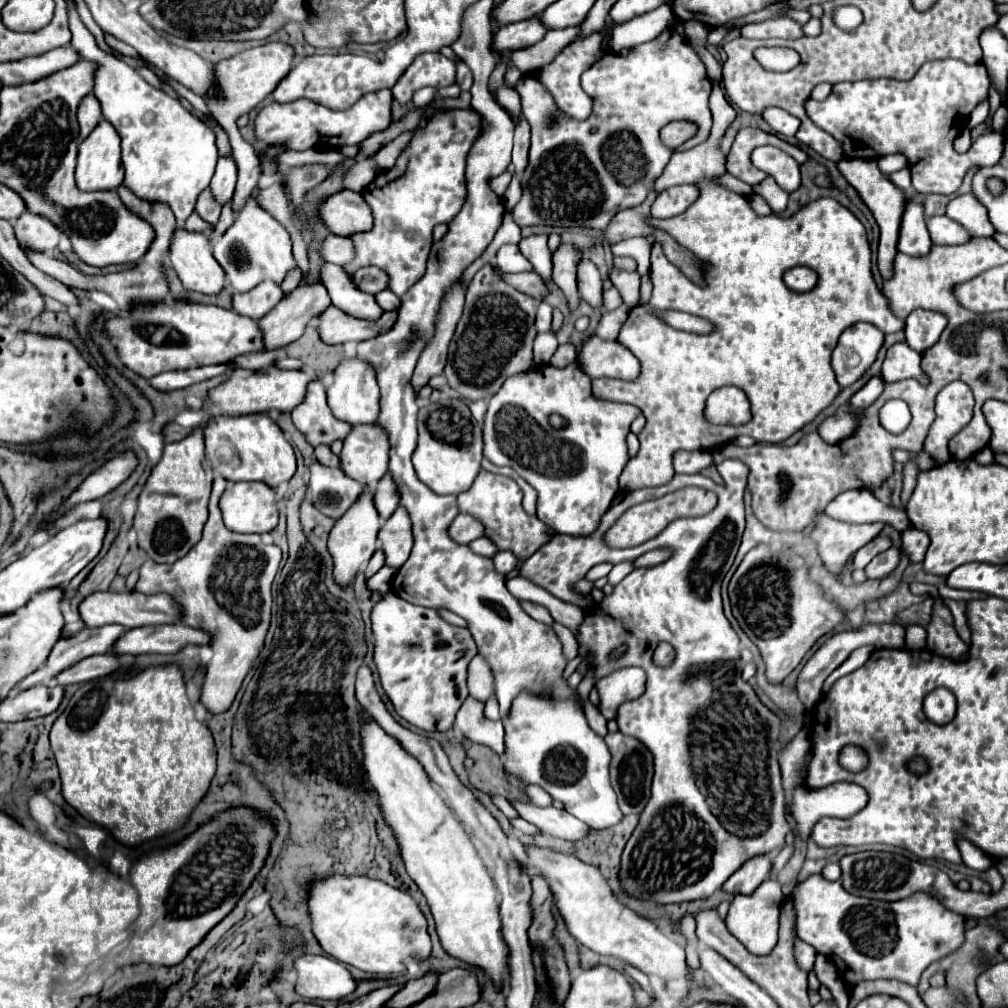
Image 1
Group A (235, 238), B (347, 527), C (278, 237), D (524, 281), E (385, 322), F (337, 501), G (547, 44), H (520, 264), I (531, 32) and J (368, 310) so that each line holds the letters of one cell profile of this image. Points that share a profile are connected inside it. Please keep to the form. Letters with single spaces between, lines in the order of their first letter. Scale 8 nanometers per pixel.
A C
B
D
E
F
G
H
I
J

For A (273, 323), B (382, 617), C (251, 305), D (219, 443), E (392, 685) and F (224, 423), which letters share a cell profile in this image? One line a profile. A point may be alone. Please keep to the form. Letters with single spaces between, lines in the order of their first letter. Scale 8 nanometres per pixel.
A
B E
C
D F

